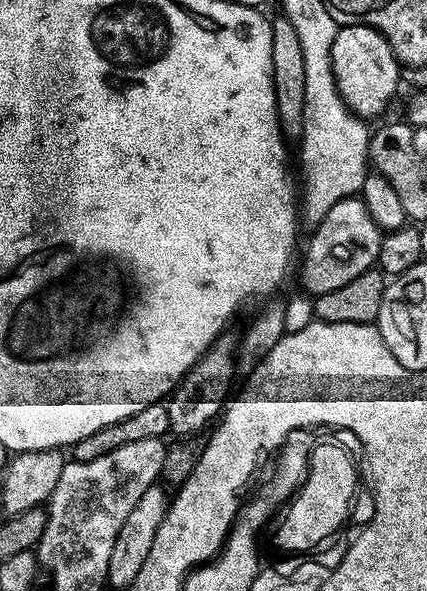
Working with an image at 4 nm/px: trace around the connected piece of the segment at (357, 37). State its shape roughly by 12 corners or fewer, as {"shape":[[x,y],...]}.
{"shape":[[345,25],[332,47],[341,99],[379,117],[401,66],[385,35]]}

